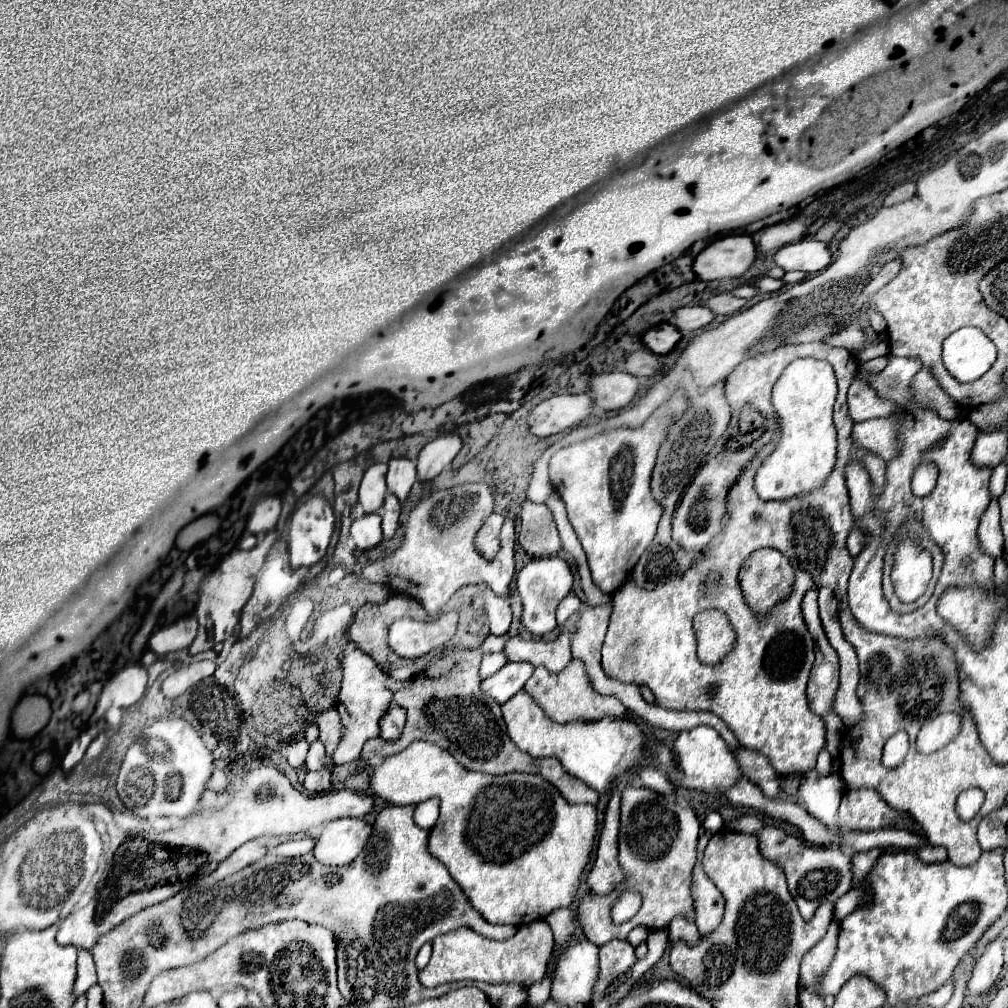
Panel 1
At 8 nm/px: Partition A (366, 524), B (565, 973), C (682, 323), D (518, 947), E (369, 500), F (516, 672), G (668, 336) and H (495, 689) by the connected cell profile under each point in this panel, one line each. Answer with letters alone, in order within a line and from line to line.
A
B
C
D
E
F H
G

